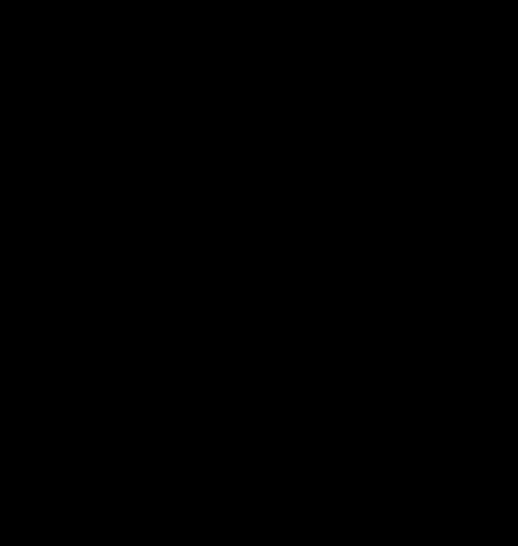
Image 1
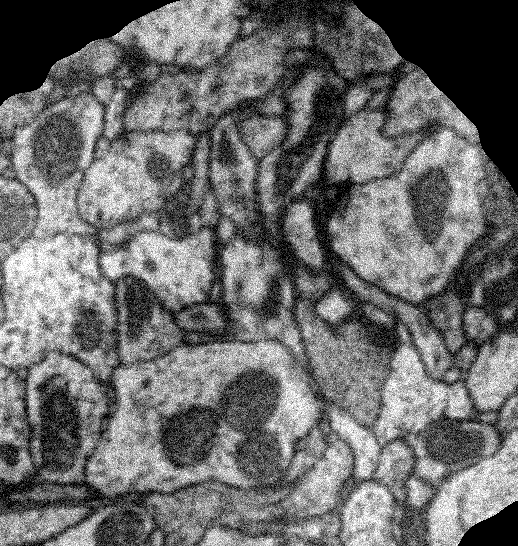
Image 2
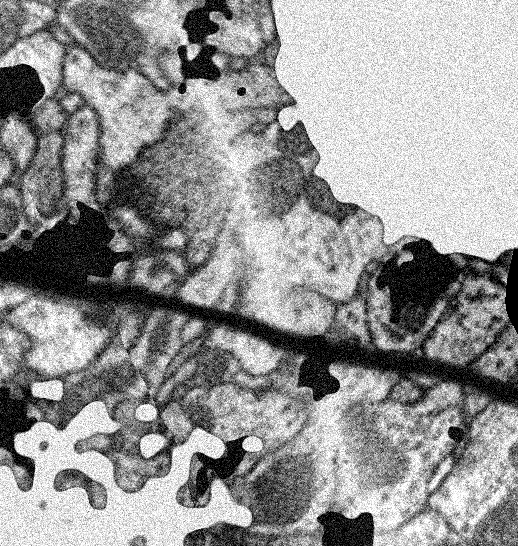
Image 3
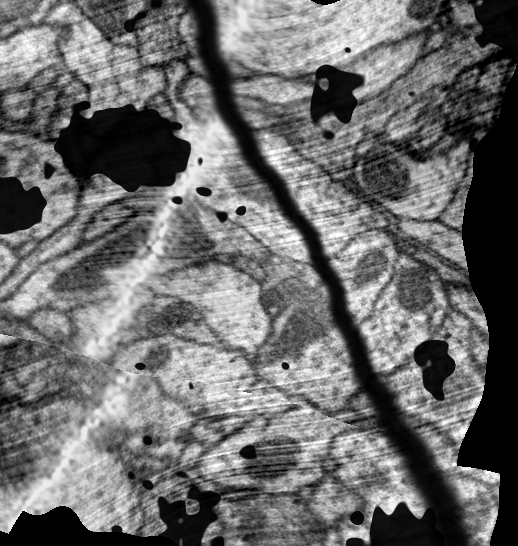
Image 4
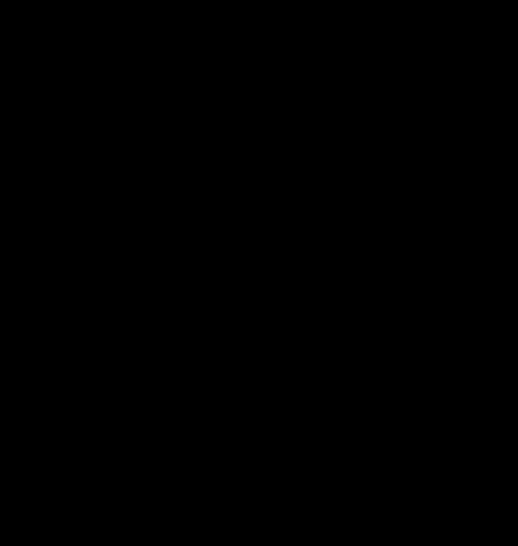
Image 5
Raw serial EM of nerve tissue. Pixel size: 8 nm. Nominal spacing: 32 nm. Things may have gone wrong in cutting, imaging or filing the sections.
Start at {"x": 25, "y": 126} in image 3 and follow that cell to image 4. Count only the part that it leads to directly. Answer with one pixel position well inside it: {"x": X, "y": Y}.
{"x": 17, "y": 102}

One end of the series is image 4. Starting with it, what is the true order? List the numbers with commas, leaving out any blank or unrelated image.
4, 2, 3

